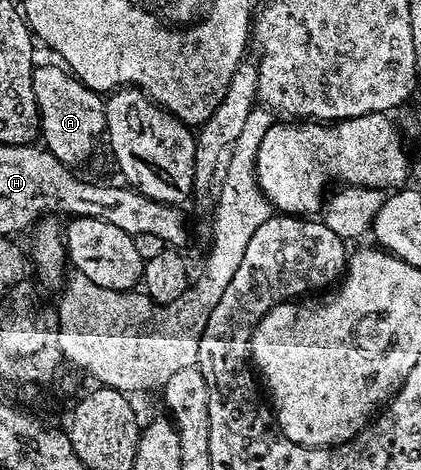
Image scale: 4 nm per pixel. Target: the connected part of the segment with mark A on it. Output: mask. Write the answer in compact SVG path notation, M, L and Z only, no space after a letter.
M57 63L35 65L33 93L36 94L39 129L43 145L66 167L79 167L92 154L96 142L105 133L105 99L92 91Z

